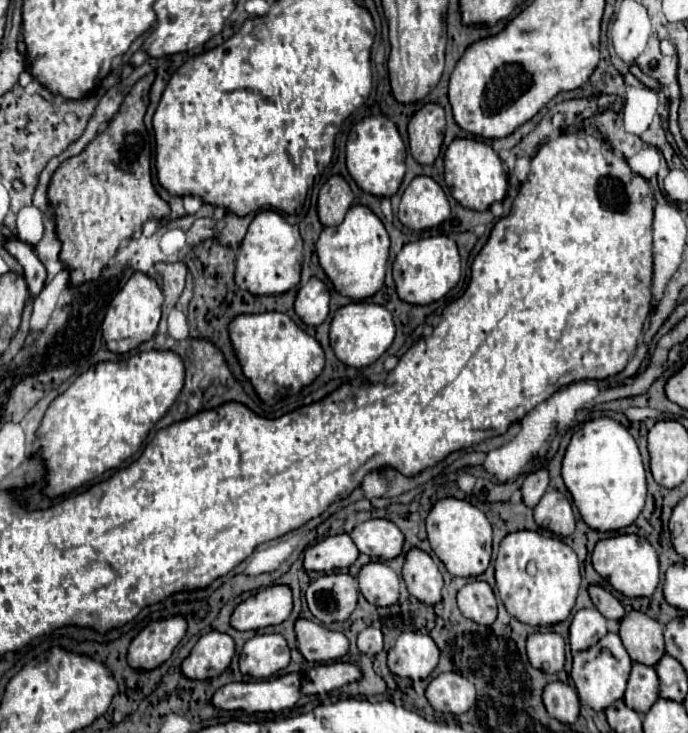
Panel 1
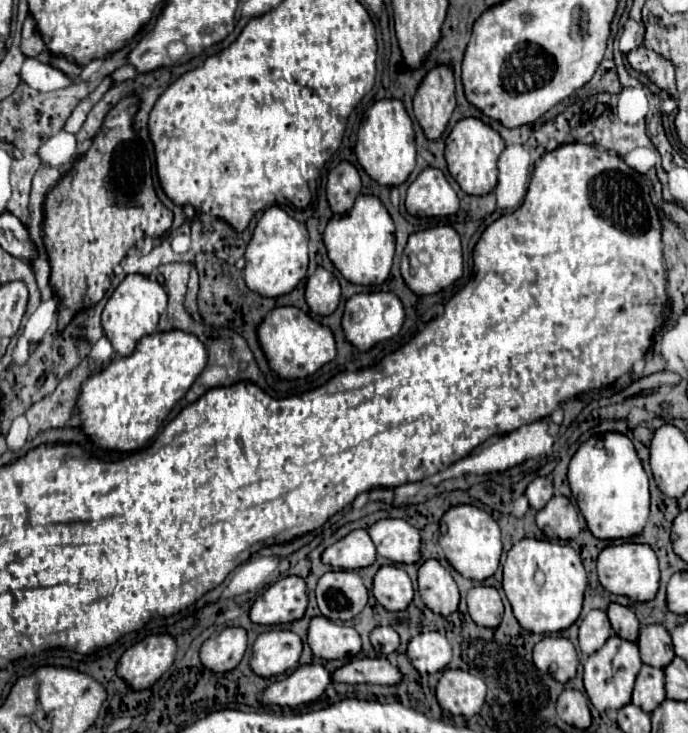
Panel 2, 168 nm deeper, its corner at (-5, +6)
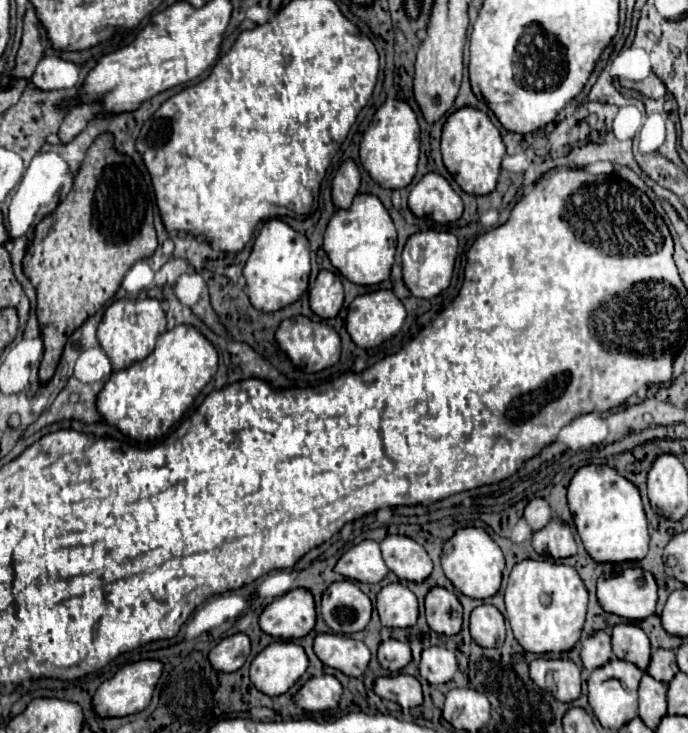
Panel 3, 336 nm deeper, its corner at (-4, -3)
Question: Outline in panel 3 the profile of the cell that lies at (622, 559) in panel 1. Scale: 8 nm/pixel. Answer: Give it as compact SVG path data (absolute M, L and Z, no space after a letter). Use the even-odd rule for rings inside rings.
M626 568L616 576L598 578L598 604L604 612L626 620L644 620L656 608L654 576L642 568Z

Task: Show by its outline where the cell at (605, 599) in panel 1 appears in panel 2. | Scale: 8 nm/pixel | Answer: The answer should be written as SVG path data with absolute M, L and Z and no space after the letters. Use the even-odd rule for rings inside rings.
M611 603L607 607L607 617L613 625L613 631L623 637L623 639L629 639L629 641L637 641L637 635L639 635L639 621L635 617L635 613L625 607L625 605L619 605L619 603Z

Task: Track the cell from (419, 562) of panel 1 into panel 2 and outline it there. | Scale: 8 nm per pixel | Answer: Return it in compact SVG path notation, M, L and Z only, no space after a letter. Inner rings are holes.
M427 559L417 571L419 593L423 603L441 615L449 615L459 605L459 589L451 577L451 573L441 567L437 559Z

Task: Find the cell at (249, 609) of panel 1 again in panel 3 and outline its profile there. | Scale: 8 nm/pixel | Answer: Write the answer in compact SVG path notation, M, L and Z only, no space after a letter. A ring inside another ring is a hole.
M294 588L284 596L276 598L260 614L260 628L282 640L304 638L314 630L316 606L314 598L304 588Z

